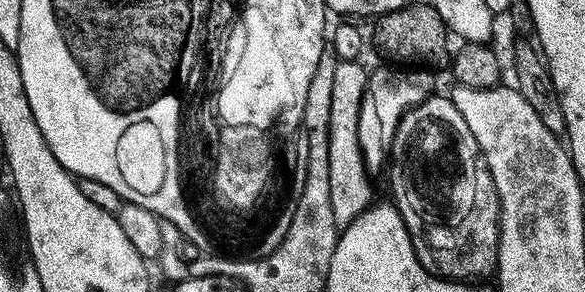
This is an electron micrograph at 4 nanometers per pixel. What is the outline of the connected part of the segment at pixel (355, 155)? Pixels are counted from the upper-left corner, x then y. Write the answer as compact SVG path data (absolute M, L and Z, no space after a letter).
M339 60L336 67L336 80L332 94L332 123L330 124L330 170L332 171L332 215L336 217L339 230L345 231L349 225L363 220L367 216L366 208L374 201L374 189L370 186L371 170L360 147L360 111L364 103L366 88L370 82L370 73L364 64L358 61Z

